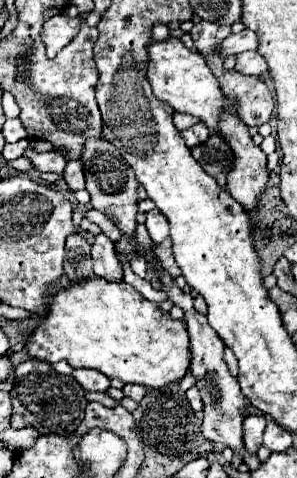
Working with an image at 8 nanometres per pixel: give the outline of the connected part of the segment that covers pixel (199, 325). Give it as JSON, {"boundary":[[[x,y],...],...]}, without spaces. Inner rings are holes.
{"boundary":[[[148,247],[144,249],[144,255],[150,255],[152,257],[152,271],[160,277],[160,283],[162,283],[162,291],[168,295],[168,299],[180,307],[184,311],[184,323],[188,327],[188,333],[190,333],[190,343],[192,343],[192,363],[190,363],[190,375],[194,377],[194,385],[198,387],[200,391],[200,397],[202,397],[202,403],[204,403],[204,421],[202,421],[202,435],[212,441],[212,443],[222,443],[224,447],[230,447],[236,455],[244,457],[246,455],[246,447],[244,447],[244,439],[242,439],[242,423],[246,419],[246,405],[248,405],[248,399],[246,395],[242,395],[240,391],[240,385],[236,381],[236,377],[230,375],[228,371],[228,365],[222,357],[222,351],[224,351],[224,343],[222,339],[218,337],[218,333],[208,325],[206,317],[200,315],[192,303],[194,299],[188,297],[180,287],[174,285],[170,273],[160,265],[160,261],[156,259],[156,253],[154,253],[154,247]]]}

